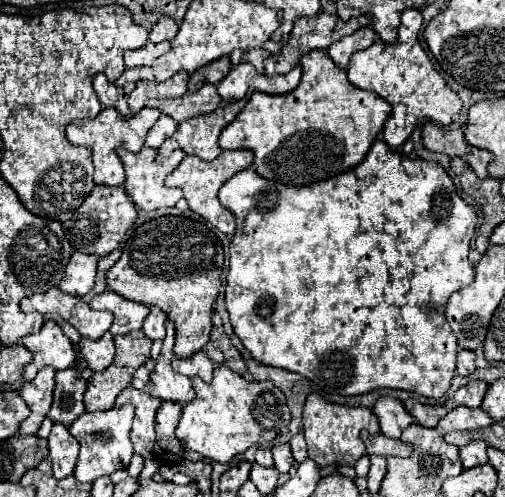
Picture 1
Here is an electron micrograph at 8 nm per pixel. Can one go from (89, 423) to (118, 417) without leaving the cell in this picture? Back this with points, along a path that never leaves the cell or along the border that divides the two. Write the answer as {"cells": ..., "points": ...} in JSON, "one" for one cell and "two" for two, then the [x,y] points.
{"cells":"one","points":[[102,423]]}

